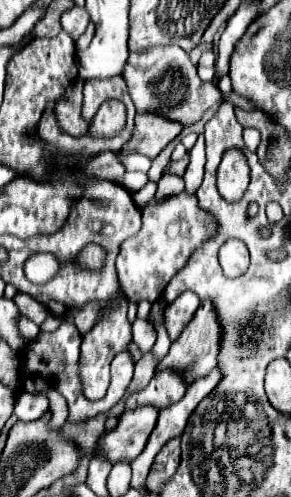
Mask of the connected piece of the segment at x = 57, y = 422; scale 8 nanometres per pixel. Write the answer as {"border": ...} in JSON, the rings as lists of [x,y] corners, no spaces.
{"border":[[[55,389],[47,392],[47,398],[49,399],[49,410],[52,413],[49,425],[51,429],[59,429],[65,424],[68,416],[67,402]]]}

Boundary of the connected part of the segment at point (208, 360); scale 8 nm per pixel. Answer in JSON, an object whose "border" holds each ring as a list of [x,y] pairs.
{"border":[[[203,301],[201,307],[197,309],[195,317],[191,319],[191,325],[185,327],[185,331],[181,333],[181,337],[171,345],[169,355],[159,361],[156,372],[163,369],[175,369],[175,373],[179,373],[187,385],[191,385],[193,381],[197,381],[199,377],[205,377],[215,365],[217,365],[217,355],[219,355],[219,337],[221,337],[221,329],[217,323],[217,315],[211,307],[209,301]]]}

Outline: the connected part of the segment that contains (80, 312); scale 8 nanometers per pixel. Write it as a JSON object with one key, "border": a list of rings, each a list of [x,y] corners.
{"border":[[[89,303],[89,305],[85,305],[83,309],[75,309],[75,311],[73,311],[71,317],[73,317],[79,333],[85,335],[85,333],[95,325],[99,311],[101,311],[101,307],[99,307],[97,303]]]}

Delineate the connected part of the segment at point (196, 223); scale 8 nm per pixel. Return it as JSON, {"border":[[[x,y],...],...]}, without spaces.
{"border":[[[187,191],[165,199],[153,197],[141,209],[141,213],[143,227],[137,235],[129,237],[121,245],[121,253],[117,255],[117,271],[121,289],[129,297],[129,301],[157,301],[163,295],[163,287],[187,263],[191,253],[199,249],[203,241],[215,237],[217,221],[199,205],[197,195],[189,195]]]}

